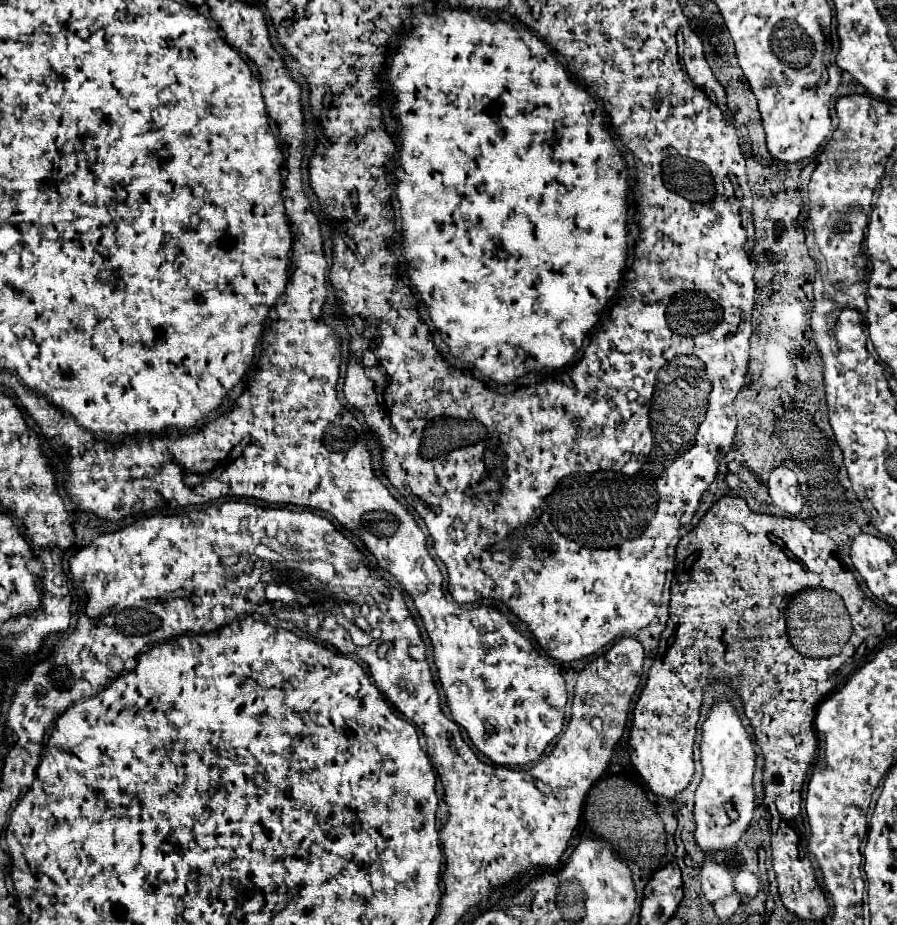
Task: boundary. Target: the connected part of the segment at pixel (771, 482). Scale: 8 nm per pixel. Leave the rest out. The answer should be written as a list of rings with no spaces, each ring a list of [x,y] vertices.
[[[774,467],[770,471],[767,486],[774,505],[778,505],[782,511],[790,515],[801,512],[805,498],[800,493],[797,476],[792,470],[787,467]]]

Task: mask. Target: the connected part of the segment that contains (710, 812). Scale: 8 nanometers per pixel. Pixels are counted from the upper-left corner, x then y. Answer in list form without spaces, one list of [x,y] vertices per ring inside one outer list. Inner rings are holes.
[[[718,701],[702,725],[702,781],[696,789],[696,845],[706,857],[734,847],[750,827],[754,813],[754,747],[738,713],[728,701]]]

